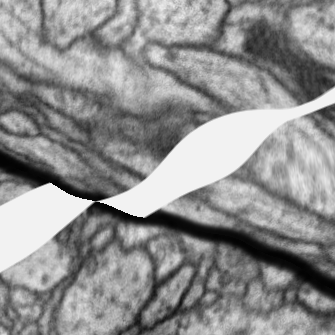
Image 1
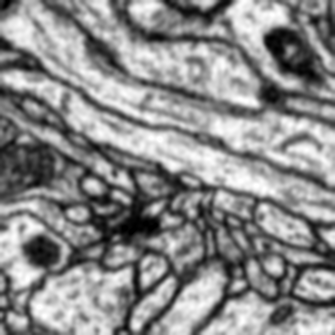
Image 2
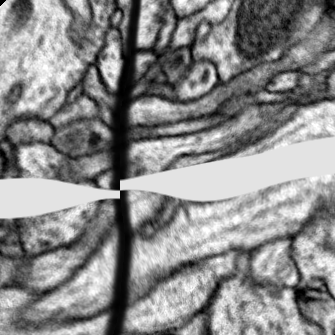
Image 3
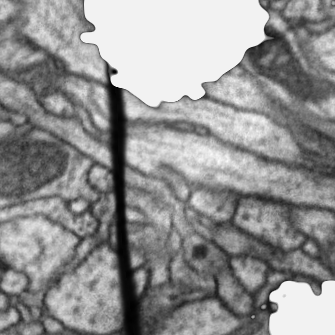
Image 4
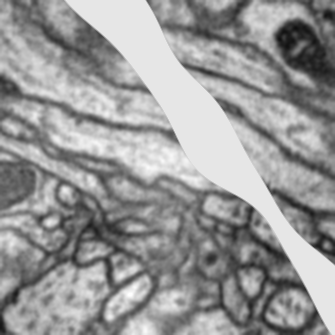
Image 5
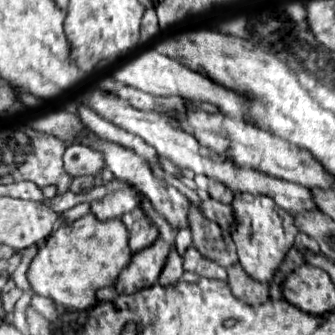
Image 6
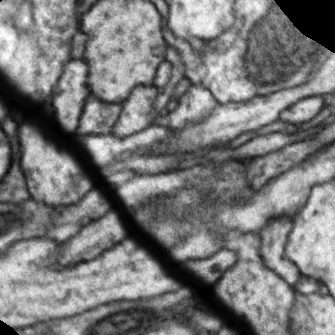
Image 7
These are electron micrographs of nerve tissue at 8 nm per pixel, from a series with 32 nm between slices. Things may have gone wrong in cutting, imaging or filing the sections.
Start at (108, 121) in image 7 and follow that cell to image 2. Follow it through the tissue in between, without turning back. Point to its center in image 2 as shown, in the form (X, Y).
(152, 269)

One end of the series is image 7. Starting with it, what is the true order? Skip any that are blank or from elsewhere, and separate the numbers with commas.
7, 1, 6, 3, 4, 5, 2

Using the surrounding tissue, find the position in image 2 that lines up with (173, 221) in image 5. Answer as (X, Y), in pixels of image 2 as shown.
(192, 213)

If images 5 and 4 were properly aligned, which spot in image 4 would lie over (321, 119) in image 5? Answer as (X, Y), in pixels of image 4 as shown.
(296, 129)

